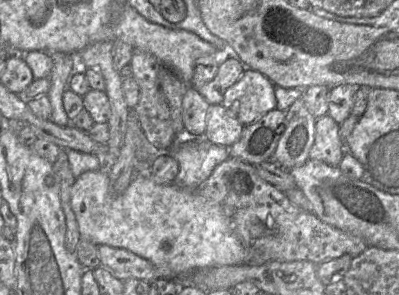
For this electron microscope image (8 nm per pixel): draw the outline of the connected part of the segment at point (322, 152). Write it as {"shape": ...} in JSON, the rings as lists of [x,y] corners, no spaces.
{"shape":[[[328,114],[316,119],[315,140],[309,159],[339,166],[346,148],[339,135],[340,125]]]}

